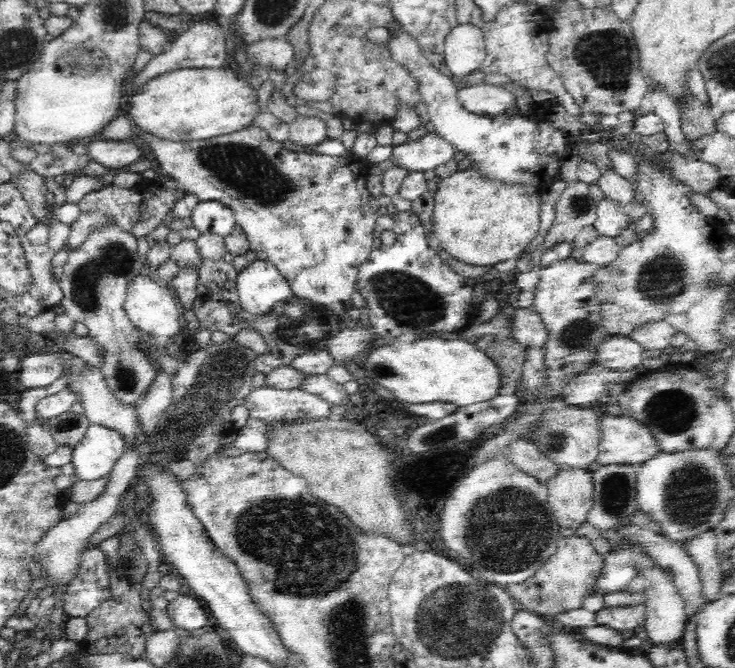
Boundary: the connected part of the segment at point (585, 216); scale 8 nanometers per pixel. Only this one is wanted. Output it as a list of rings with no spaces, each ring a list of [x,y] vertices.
[[[568,182],[566,183],[565,189],[561,194],[560,198],[554,206],[554,222],[546,234],[546,238],[542,240],[542,244],[516,260],[517,267],[515,273],[517,272],[535,272],[539,269],[538,263],[541,261],[542,256],[550,250],[561,246],[561,244],[572,244],[576,239],[576,236],[587,226],[593,226],[597,217],[597,201],[590,197],[590,187],[583,182]]]

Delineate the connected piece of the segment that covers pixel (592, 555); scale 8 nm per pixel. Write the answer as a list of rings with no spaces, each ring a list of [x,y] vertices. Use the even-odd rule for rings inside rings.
[[[566,536],[559,540],[557,549],[546,564],[522,584],[506,586],[519,608],[537,615],[558,616],[568,610],[582,608],[584,598],[597,592],[597,580],[603,567],[603,555],[598,554],[585,538]]]

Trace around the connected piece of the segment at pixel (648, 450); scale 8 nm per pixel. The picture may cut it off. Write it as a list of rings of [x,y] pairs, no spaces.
[[[606,414],[600,420],[602,440],[597,462],[608,464],[642,464],[660,453],[652,429],[627,416]]]

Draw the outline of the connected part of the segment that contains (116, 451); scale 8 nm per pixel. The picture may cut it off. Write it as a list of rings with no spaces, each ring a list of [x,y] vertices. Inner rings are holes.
[[[91,424],[84,438],[73,446],[71,456],[75,480],[92,482],[110,474],[114,464],[126,452],[122,435],[115,430]]]

